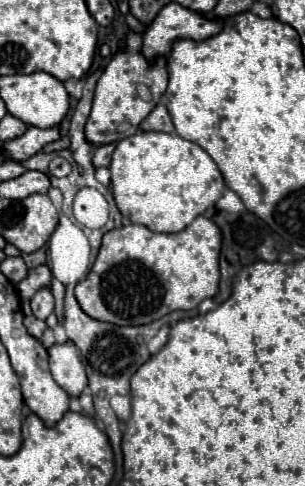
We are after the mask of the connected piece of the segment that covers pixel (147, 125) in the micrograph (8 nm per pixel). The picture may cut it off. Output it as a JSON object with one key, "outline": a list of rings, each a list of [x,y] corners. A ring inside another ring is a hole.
{"outline":[[[158,104],[140,124],[140,130],[158,130],[158,132],[174,132],[174,124],[164,104]]]}

